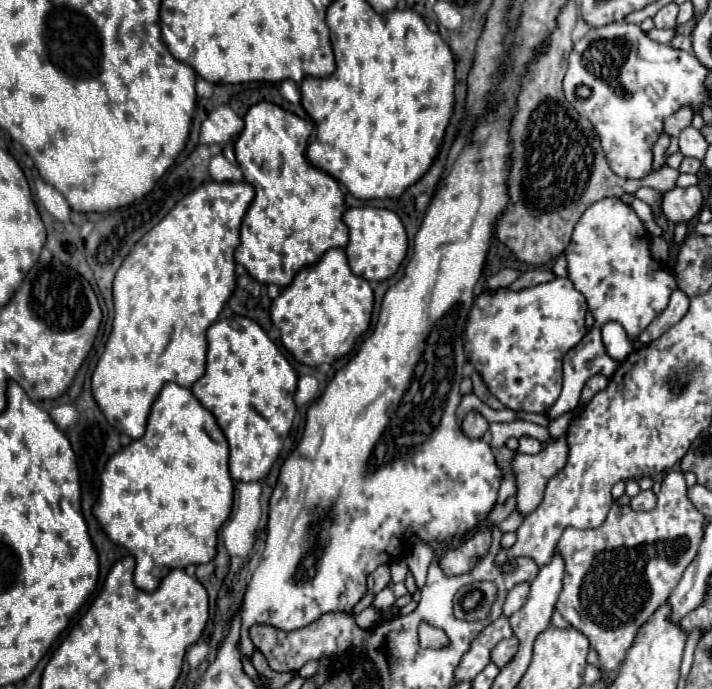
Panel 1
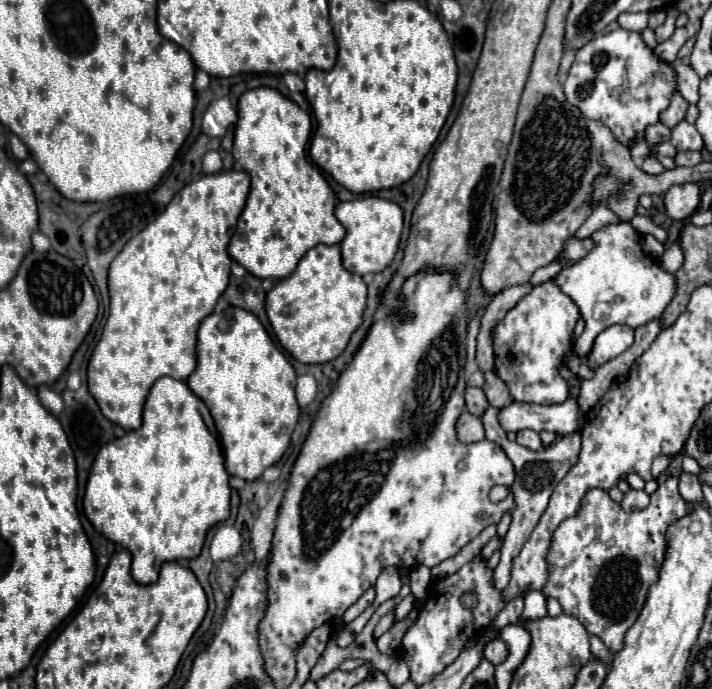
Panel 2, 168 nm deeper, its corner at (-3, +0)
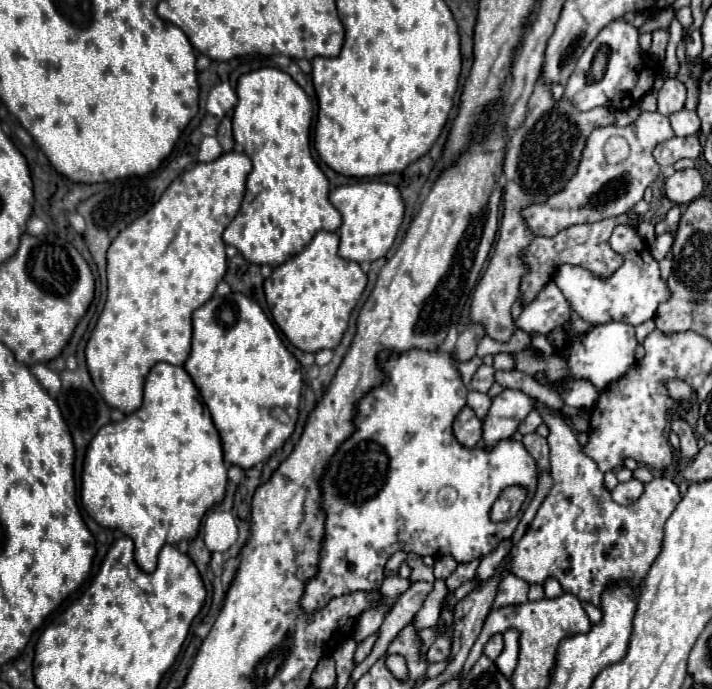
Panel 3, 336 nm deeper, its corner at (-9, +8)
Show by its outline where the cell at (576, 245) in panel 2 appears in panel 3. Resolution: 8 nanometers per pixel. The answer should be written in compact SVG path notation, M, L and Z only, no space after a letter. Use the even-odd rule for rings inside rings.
M617 215L615 219L605 219L605 221L591 223L591 225L575 225L575 227L563 229L563 231L557 233L555 237L533 237L533 241L531 241L531 243L523 249L523 253L521 253L521 259L523 259L525 265L527 265L527 273L523 275L521 287L519 287L519 297L521 297L523 307L529 305L549 281L553 281L555 271L557 271L559 265L563 265L563 263L585 267L587 271L591 271L593 275L597 275L597 277L601 277L601 279L605 279L607 275L613 275L613 273L623 265L623 257L617 255L617 253L609 247L609 237L611 237L613 229L615 229L617 225L623 225L623 223L637 225L639 221L637 221L637 219L631 219L631 217L627 217L627 215Z

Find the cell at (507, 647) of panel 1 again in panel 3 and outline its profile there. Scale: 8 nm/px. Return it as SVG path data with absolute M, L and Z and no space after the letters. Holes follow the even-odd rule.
M497 633L497 635L493 635L493 637L487 641L483 653L485 653L489 659L497 659L501 651L503 651L503 635Z

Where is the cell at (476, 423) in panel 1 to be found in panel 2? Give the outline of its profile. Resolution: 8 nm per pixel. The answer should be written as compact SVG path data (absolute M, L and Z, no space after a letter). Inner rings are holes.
M463 411L457 421L457 435L461 443L475 443L475 441L485 439L485 429L483 429L481 419L477 415Z

